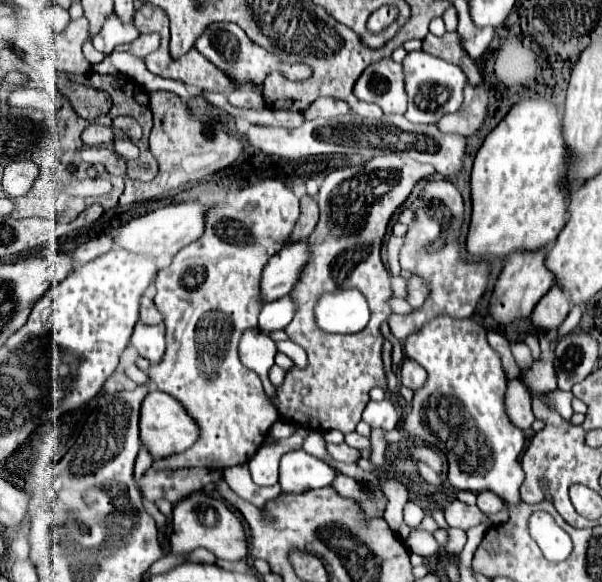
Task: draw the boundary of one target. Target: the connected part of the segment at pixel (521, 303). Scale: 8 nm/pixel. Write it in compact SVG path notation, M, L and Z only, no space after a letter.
M535 251L535 253L511 253L503 269L495 281L493 295L489 301L489 315L497 323L513 323L513 321L523 321L531 315L533 307L537 301L551 289L553 285L553 275L545 267L545 251Z

